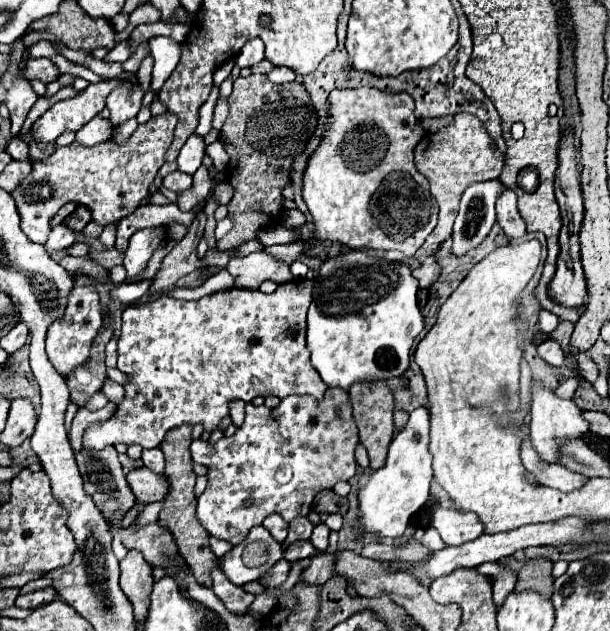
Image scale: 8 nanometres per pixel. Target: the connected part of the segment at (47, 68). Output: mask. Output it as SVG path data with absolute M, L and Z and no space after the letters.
M28 58L26 72L20 72L20 76L26 80L42 80L44 84L50 84L60 76L60 72L48 58Z

